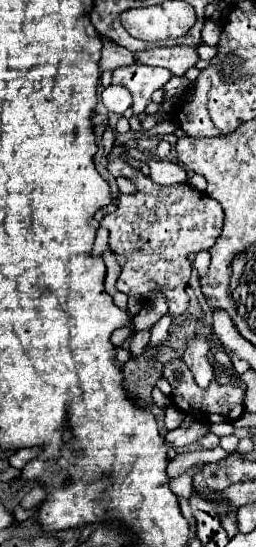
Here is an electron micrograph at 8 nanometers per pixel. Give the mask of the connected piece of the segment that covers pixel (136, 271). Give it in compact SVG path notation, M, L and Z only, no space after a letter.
M111 163L109 169L115 177L131 179L137 189L131 195L121 193L115 213L99 221L111 233L111 251L123 255L127 261L115 287L129 297L141 297L143 303L151 303L161 293L169 305L169 315L177 317L189 307L189 295L185 293L191 277L189 255L209 249L215 243L223 227L223 211L215 199L205 195L203 201L203 193L191 189L187 183L163 187L129 165Z

